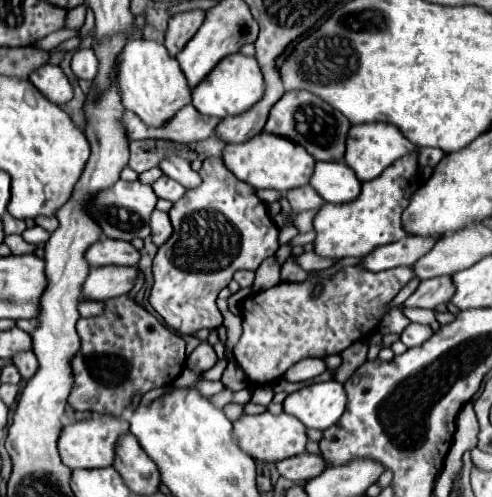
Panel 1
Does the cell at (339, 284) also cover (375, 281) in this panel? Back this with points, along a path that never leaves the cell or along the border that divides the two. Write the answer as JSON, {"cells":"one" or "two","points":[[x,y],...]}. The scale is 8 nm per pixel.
{"cells":"one","points":[[350,282]]}

